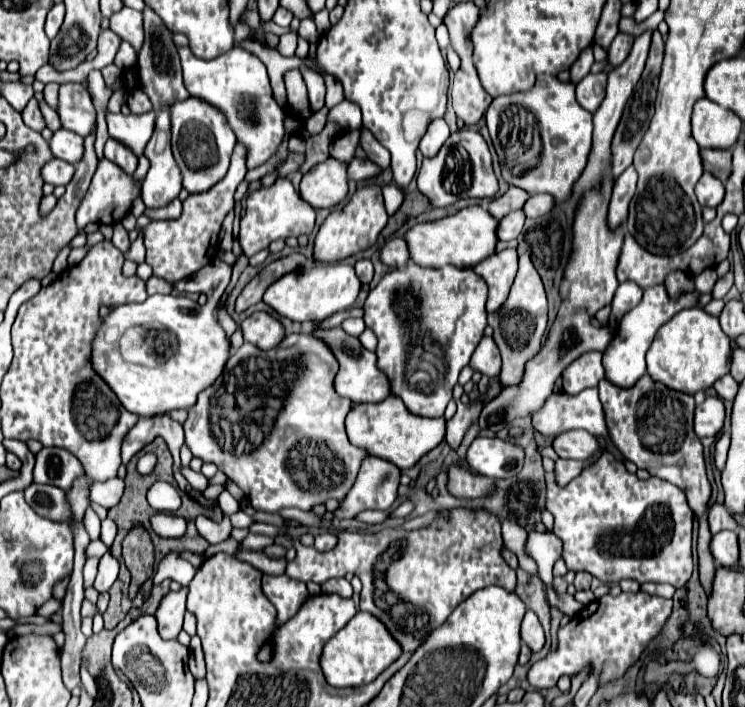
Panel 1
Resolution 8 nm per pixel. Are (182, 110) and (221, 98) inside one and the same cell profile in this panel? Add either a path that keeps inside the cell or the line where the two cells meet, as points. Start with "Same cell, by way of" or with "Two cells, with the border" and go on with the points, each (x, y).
Two cells, with the border (190, 96), (206, 101), (209, 105), (223, 113), (235, 134), (236, 144)

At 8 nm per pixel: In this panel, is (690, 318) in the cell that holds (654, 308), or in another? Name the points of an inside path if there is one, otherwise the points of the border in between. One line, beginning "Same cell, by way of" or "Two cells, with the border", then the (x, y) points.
Two cells, with the border (646, 374), (646, 354), (651, 343), (654, 341), (659, 327), (670, 321), (679, 311), (698, 307)

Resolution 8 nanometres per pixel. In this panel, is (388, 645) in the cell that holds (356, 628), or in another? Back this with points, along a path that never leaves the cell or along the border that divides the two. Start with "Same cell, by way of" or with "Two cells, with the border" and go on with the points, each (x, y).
Same cell, by way of (375, 636)

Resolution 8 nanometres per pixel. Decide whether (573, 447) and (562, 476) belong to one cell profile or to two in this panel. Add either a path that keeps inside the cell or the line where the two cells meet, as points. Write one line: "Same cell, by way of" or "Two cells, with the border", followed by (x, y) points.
Two cells, with the border (560, 458), (579, 460), (582, 462), (590, 460), (593, 461)

